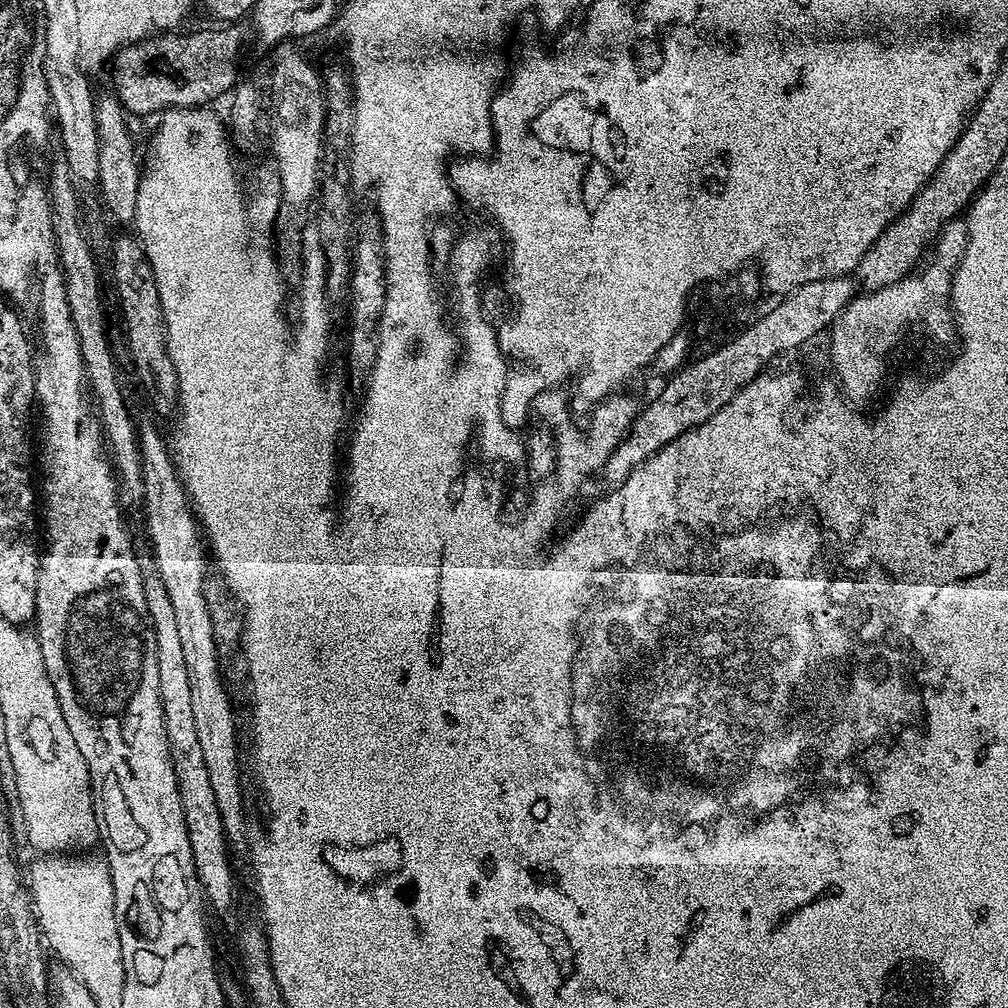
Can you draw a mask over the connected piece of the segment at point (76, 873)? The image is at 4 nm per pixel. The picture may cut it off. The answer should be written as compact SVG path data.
M44 854L36 858L40 860L32 864L30 893L47 947L56 951L57 958L64 963L61 965L67 966L72 975L91 985L95 964L100 964L104 972L118 968L114 886L103 859L87 860L72 855L76 854Z

